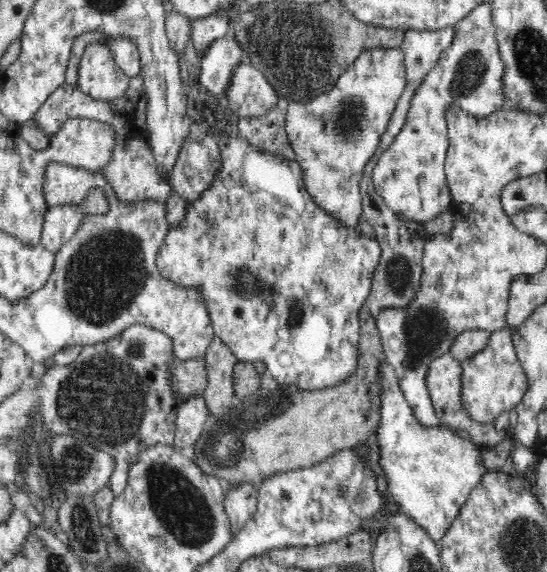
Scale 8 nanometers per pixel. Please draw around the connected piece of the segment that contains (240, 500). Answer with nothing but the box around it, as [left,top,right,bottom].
[224,483,257,534]

